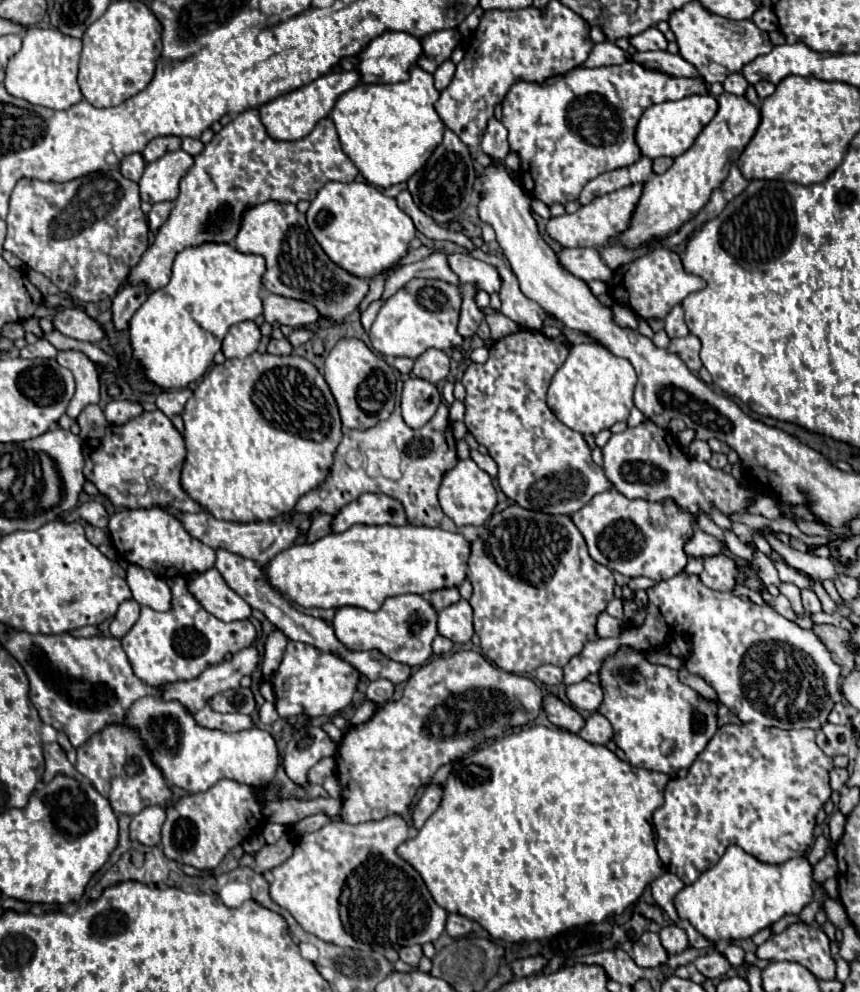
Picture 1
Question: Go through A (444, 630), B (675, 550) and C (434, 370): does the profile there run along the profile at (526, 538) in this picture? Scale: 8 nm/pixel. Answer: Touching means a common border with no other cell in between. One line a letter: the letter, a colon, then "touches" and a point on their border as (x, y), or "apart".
A: touches (472, 616)
B: touches (586, 546)
C: apart

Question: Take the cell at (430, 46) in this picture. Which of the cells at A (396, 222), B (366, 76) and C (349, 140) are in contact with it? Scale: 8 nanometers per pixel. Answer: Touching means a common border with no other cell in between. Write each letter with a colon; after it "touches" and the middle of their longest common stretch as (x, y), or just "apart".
A: apart
B: touches (420, 52)
C: touches (424, 69)

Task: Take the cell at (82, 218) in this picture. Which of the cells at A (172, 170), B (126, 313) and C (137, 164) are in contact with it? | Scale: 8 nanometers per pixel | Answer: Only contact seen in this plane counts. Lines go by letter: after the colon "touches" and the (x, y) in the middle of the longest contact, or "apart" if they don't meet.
A: touches (139, 192)
B: touches (117, 292)
C: touches (126, 177)

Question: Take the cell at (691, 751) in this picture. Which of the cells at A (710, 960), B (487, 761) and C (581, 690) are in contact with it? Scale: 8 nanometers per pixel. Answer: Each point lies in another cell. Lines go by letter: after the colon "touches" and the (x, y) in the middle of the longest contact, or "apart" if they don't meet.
A: apart
B: touches (649, 769)
C: touches (602, 695)

